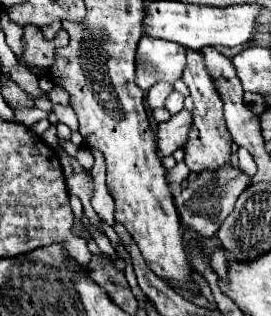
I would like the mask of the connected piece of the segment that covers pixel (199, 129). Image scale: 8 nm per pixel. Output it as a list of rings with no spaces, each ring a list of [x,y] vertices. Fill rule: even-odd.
[[[187,49],[187,67],[183,71],[181,77],[189,91],[191,97],[195,101],[193,107],[193,131],[189,133],[189,143],[185,143],[185,163],[193,173],[201,173],[203,169],[217,169],[223,167],[225,163],[229,163],[231,159],[231,145],[233,139],[225,127],[225,119],[223,119],[223,101],[215,89],[215,79],[211,77],[211,73],[207,71],[205,65],[205,57],[201,51],[195,49]]]

